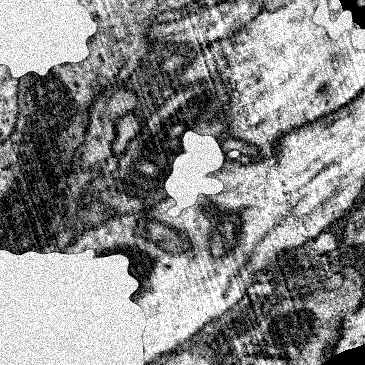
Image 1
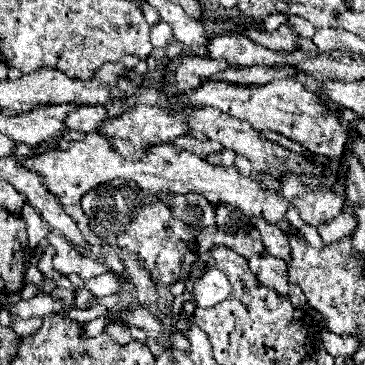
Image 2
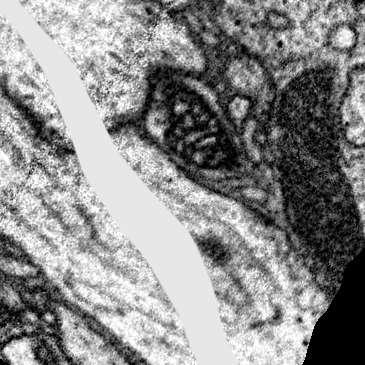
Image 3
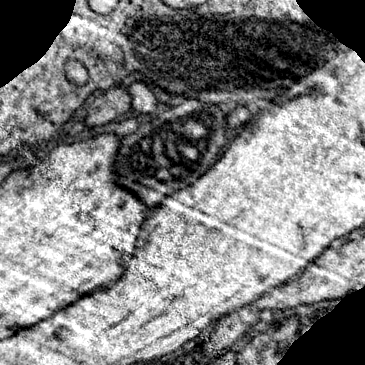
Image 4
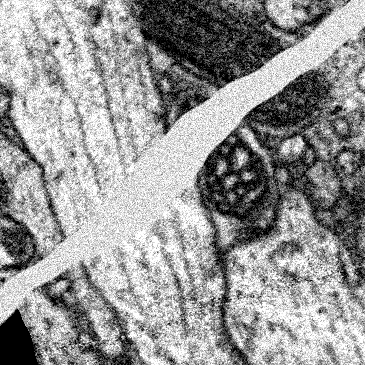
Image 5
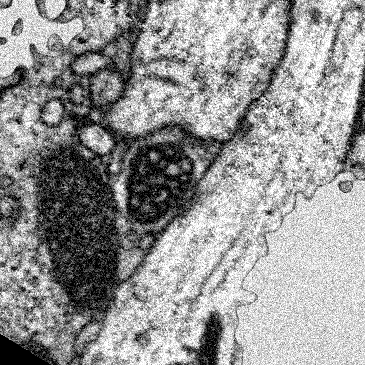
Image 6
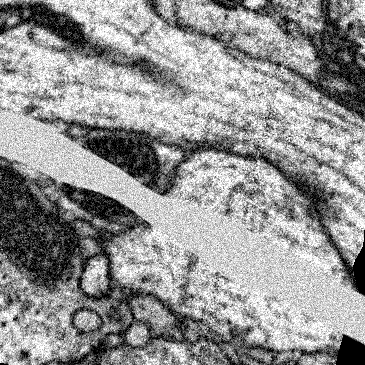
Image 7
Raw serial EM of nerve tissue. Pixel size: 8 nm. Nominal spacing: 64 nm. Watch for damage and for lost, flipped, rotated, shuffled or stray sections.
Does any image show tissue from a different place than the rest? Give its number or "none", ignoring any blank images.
2

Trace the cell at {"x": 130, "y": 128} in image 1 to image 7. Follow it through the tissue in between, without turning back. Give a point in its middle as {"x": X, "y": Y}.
{"x": 96, "y": 281}

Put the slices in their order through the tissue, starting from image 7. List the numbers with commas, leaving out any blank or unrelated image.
7, 6, 5, 4, 3, 1

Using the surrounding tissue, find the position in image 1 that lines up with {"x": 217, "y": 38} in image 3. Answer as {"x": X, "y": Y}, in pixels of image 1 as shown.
{"x": 158, "y": 62}

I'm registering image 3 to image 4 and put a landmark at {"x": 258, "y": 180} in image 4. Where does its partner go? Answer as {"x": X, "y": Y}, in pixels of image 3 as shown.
{"x": 199, "y": 227}

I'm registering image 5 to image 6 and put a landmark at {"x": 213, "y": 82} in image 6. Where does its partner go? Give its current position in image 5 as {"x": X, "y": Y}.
{"x": 266, "y": 281}

